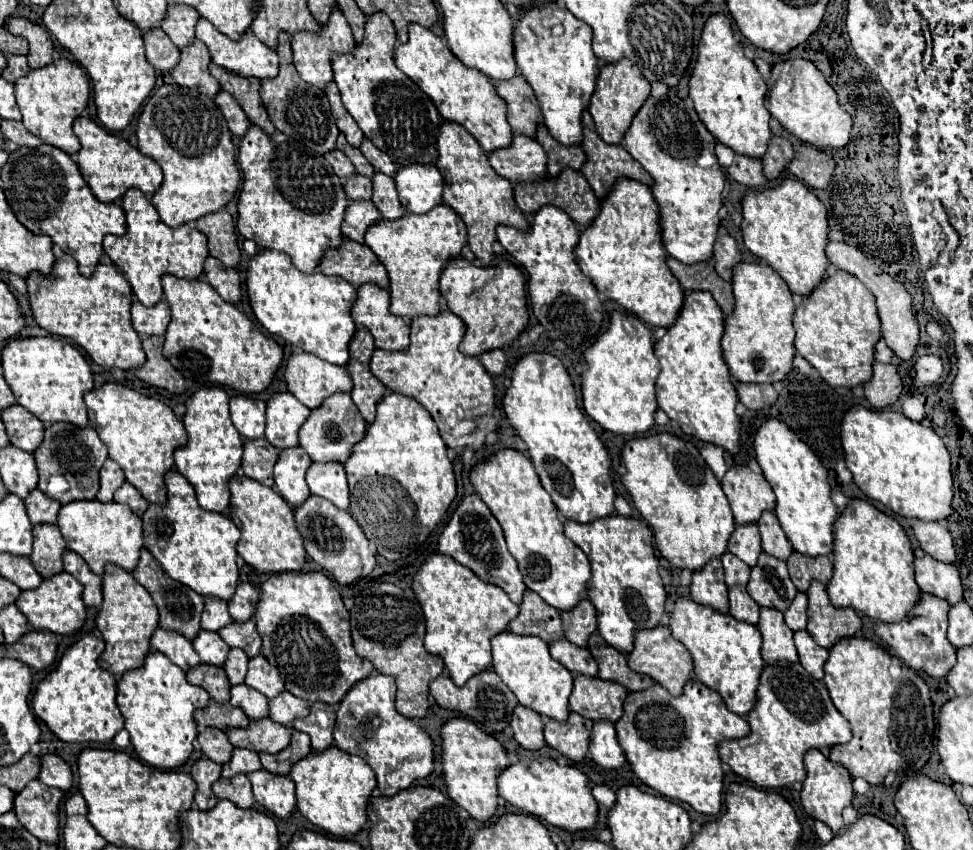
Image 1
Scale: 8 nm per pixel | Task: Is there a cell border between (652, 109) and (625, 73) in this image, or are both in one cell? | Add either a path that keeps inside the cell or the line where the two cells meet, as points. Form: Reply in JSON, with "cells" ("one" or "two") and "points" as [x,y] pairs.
{"cells":"two","points":[[622,145],[637,112],[642,109],[643,104],[652,96]]}

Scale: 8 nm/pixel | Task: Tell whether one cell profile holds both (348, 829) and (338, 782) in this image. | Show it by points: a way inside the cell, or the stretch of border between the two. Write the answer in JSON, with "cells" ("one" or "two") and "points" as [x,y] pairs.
{"cells":"one","points":[[353,823]]}

